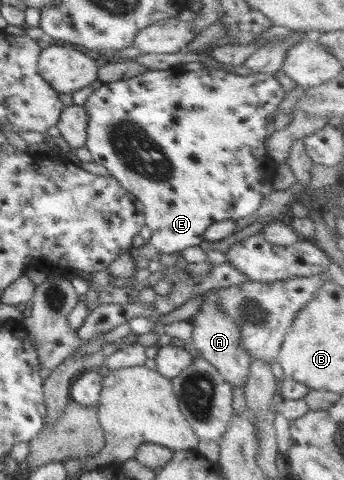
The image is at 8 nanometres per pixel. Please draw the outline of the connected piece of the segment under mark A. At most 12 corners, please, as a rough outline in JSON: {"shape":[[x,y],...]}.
{"shape":[[211,292],[191,322],[193,347],[232,389],[252,359]]}

